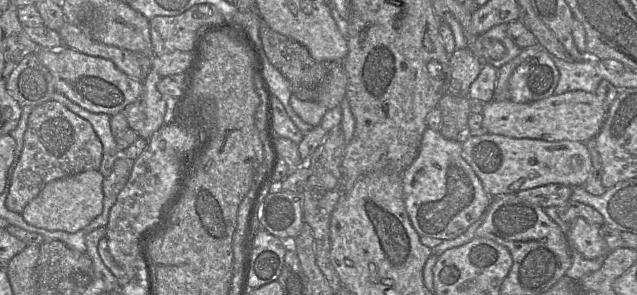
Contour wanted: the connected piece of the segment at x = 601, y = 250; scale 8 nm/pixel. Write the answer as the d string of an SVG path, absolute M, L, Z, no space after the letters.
M577 218L569 225L566 234L571 250L579 252L586 259L605 257L611 251L601 235L600 225Z

